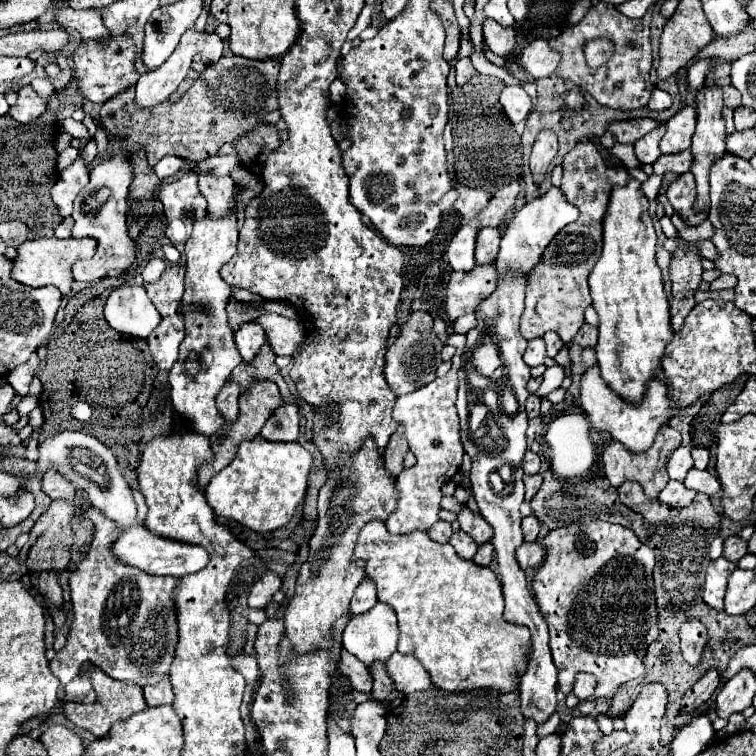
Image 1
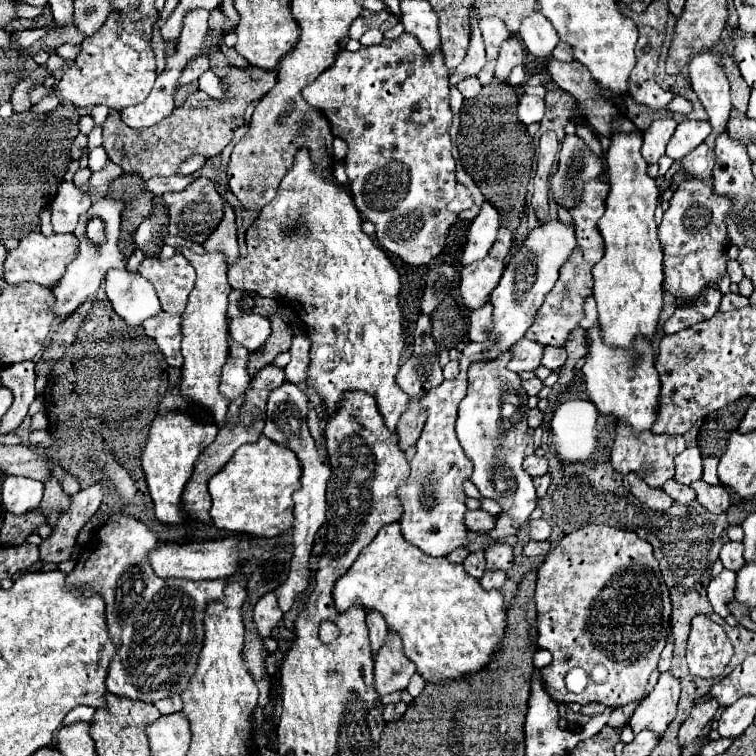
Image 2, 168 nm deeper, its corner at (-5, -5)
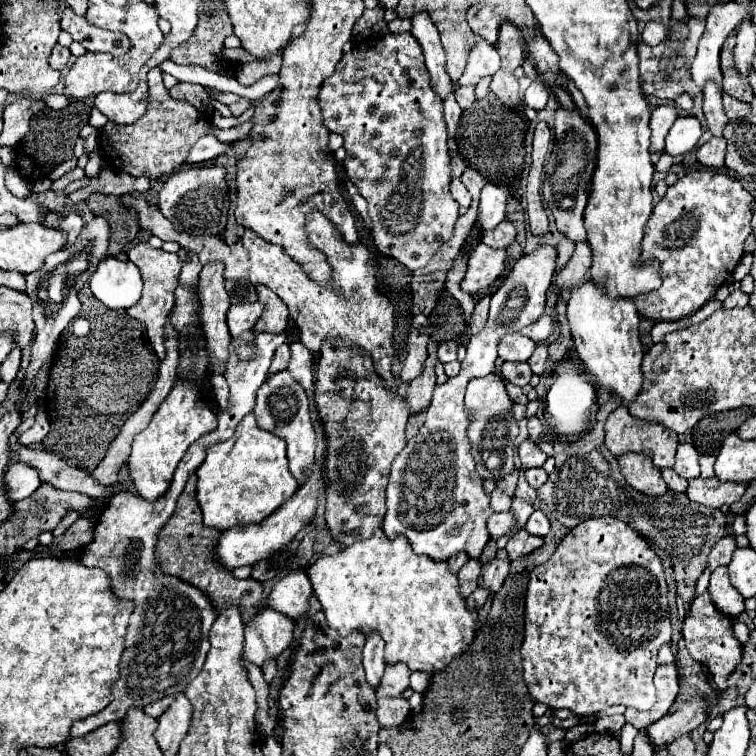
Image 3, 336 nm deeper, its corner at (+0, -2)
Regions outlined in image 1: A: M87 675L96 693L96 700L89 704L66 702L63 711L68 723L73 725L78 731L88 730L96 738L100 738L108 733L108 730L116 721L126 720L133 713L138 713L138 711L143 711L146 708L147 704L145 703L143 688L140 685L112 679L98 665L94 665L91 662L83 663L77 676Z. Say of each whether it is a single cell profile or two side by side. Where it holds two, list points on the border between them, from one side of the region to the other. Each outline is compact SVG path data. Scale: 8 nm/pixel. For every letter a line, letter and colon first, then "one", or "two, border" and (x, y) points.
A: one

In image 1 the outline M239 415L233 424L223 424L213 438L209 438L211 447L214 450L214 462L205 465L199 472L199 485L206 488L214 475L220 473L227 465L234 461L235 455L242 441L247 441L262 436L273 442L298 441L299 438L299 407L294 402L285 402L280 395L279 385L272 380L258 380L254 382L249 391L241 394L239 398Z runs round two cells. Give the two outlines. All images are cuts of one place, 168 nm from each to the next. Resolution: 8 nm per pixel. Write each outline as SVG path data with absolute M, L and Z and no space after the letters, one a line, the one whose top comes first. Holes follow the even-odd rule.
M258 380L254 382L249 391L241 394L239 398L239 415L233 424L223 424L221 429L218 429L213 438L209 438L211 447L214 450L214 462L205 465L205 468L199 472L199 485L201 488L206 488L214 475L220 473L227 465L234 461L235 455L238 454L238 449L242 441L247 441L256 438L261 433L262 427L269 417L284 405L285 399L280 395L279 385L276 385L272 380Z
M285 402L264 423L259 436L273 442L298 441L299 415L299 407L294 402Z

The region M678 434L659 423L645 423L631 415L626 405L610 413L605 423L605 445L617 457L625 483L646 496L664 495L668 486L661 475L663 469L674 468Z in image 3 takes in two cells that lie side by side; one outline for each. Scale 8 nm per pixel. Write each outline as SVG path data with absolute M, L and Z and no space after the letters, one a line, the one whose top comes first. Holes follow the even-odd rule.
M620 405L610 413L605 423L605 445L613 457L624 453L640 453L650 459L658 471L674 468L678 447L678 434L659 423L645 423L631 415L626 405Z
M624 453L617 457L617 463L625 483L639 493L660 497L669 490L661 471L655 469L646 456L640 453Z

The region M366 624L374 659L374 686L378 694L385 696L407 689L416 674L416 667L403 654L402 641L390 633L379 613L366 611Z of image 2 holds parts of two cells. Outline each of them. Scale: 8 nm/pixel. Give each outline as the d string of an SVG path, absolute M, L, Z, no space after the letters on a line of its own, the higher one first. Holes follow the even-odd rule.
M366 611L366 624L368 626L368 635L372 658L377 657L378 650L385 644L390 630L387 629L385 619L379 613L374 611Z
M388 633L385 644L381 646L377 657L374 658L374 686L378 690L378 694L385 696L407 689L413 674L416 674L416 667L403 654L402 641L394 633Z

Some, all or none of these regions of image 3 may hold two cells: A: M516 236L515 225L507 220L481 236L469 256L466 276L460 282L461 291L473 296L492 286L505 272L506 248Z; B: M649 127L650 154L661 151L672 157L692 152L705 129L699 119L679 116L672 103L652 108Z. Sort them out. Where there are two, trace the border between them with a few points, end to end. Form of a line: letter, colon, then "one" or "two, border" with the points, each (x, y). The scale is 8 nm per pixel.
A: two, border (480, 238), (492, 248), (505, 250)
B: two, border (678, 115), (665, 134), (665, 151)

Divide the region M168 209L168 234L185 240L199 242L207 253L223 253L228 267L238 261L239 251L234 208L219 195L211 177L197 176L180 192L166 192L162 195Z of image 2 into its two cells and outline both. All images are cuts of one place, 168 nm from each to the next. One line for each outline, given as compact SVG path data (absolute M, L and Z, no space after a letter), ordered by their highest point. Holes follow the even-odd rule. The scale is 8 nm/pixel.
M199 175L180 192L166 192L162 197L169 214L169 235L204 244L222 221L226 202L217 192L215 182L211 180L211 177Z
M225 204L222 221L202 244L207 253L223 253L228 267L233 266L242 254L237 241L234 209L230 204Z

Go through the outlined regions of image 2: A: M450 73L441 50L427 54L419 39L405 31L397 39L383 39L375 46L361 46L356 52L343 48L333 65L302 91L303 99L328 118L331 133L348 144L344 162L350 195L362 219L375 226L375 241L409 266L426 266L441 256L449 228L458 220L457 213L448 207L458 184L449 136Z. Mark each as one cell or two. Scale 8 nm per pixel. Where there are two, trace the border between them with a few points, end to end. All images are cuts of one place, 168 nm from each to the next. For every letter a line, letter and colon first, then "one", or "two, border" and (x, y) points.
A: one

